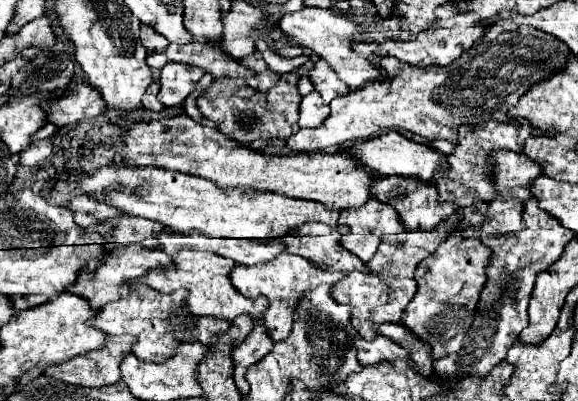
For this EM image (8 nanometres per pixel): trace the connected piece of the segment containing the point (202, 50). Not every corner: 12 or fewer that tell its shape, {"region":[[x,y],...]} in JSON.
{"region":[[201,41],[169,45],[151,51],[147,65],[163,69],[165,63],[203,67],[215,79],[251,77],[219,47]]}

